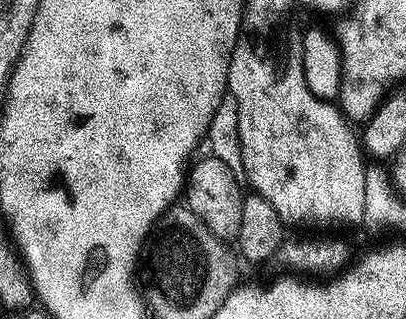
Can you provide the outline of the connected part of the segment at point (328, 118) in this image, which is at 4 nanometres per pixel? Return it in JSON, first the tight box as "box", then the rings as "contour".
{"box":[226,37,367,233],"contour":[[[246,37],[239,38],[237,45],[234,46],[226,86],[228,94],[236,97],[236,105],[240,109],[240,137],[242,138],[242,164],[246,170],[245,180],[254,186],[251,187],[253,194],[264,197],[264,201],[268,201],[268,205],[276,209],[276,213],[282,218],[287,228],[315,227],[318,230],[315,232],[326,233],[329,232],[326,231],[329,227],[354,227],[364,220],[364,173],[367,166],[363,150],[360,148],[355,132],[354,135],[350,132],[351,124],[346,116],[333,102],[315,98],[313,92],[307,89],[303,75],[304,63],[301,58],[290,59],[287,63],[282,63],[282,55],[278,51],[250,51],[250,43]]]}

